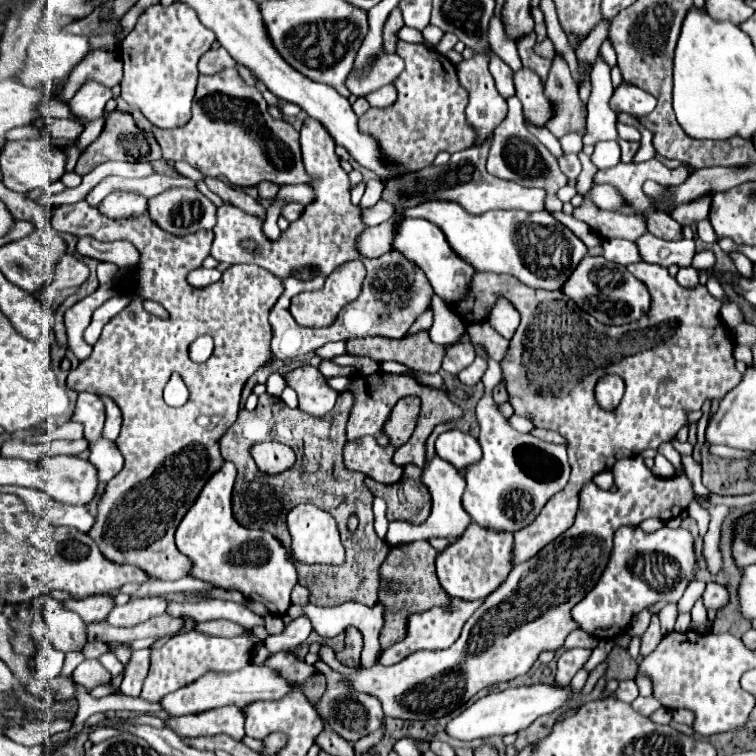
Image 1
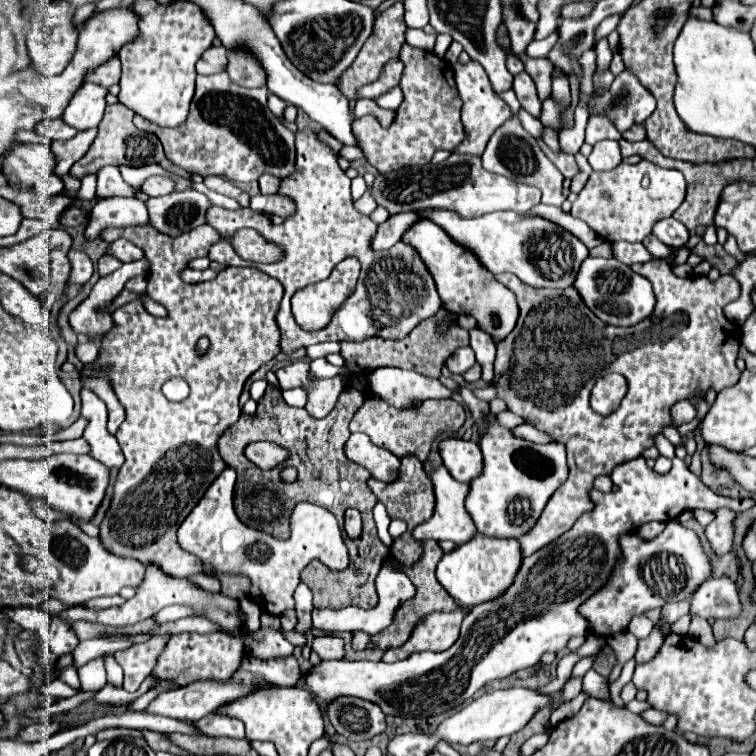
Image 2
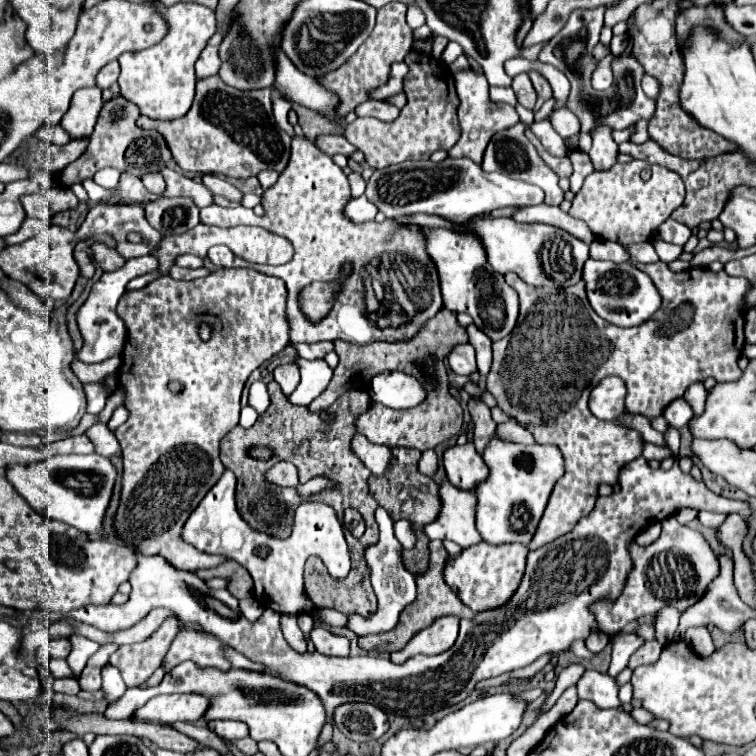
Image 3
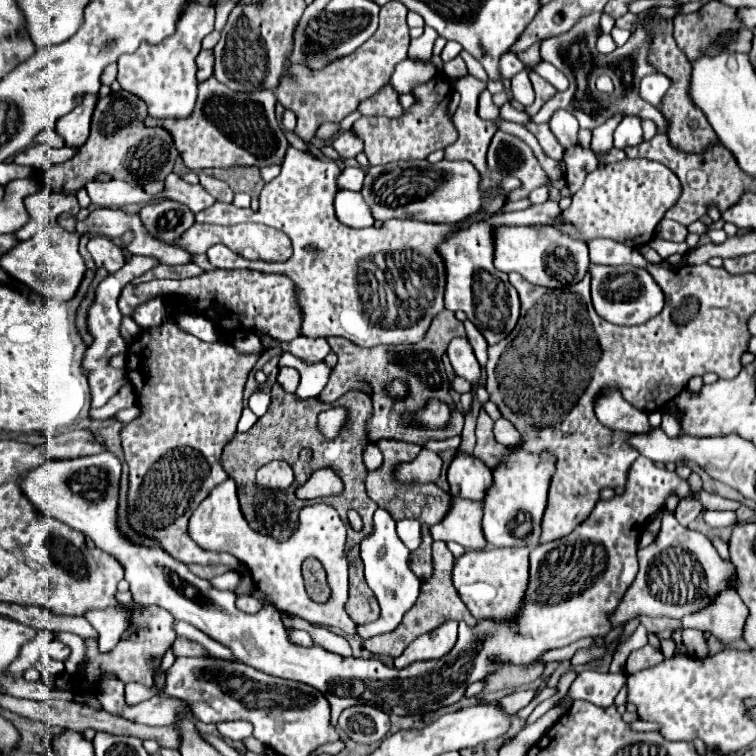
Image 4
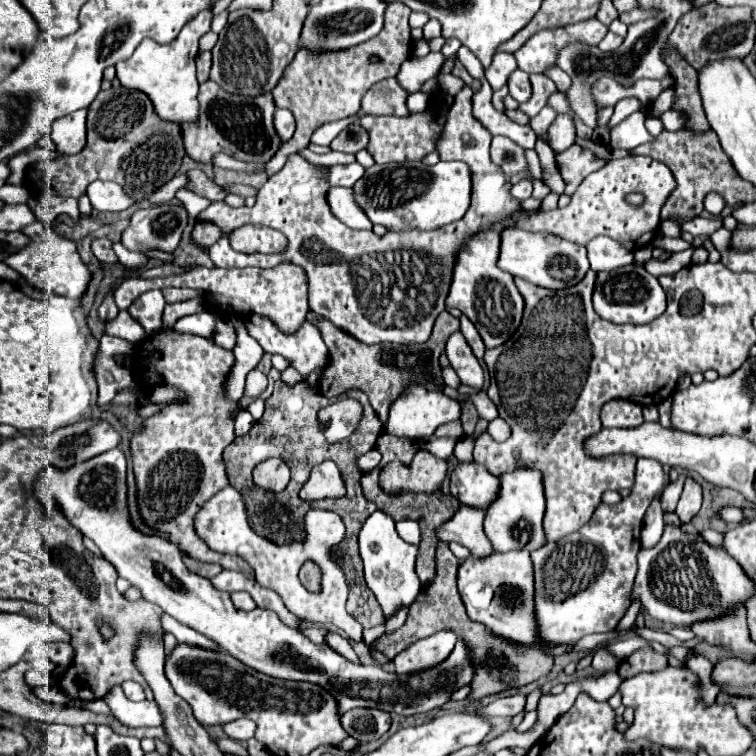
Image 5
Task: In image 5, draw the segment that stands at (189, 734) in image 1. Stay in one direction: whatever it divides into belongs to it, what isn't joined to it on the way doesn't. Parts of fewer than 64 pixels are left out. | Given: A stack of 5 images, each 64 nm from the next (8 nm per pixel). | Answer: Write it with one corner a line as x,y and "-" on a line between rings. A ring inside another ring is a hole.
234,720
234,722
228,722
222,726
224,734
232,740
238,740
238,742
246,742
254,736
254,730
256,730
256,724
252,724
252,720

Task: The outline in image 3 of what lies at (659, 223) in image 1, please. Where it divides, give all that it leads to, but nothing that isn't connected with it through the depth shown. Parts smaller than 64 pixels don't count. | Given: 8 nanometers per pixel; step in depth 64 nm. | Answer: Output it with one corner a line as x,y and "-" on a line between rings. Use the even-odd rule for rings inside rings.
668,218
666,222
662,222
656,230
656,238
658,240
664,240
664,242
670,242
670,244
678,244
678,246
684,246
686,240
692,236
692,230
688,230
686,226
682,226
680,222

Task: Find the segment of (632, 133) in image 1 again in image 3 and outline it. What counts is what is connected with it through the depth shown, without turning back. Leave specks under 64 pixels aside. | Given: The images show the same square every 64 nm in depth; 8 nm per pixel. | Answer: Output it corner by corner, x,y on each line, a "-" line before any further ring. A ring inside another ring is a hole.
640,120
636,122
634,126
634,132
630,136
630,142
636,142
636,144
642,144
648,140
648,122
646,120

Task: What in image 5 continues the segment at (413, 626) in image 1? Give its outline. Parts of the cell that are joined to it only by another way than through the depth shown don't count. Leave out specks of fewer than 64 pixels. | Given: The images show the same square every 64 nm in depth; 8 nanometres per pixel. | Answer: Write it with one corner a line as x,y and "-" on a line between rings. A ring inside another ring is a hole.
440,630
438,634
426,640
414,642
394,658
396,672
406,674
440,664
442,660
448,658
454,644
456,644
456,634
452,630

